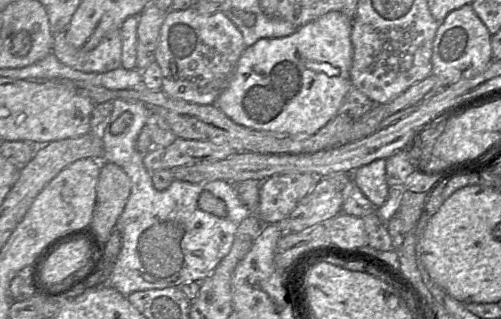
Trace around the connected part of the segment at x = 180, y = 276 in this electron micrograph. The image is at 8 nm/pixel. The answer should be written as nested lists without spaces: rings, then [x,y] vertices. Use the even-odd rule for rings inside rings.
[[[116,98],[113,101],[113,112],[105,120],[105,124],[99,131],[92,131],[103,140],[104,155],[101,161],[117,164],[131,180],[130,196],[114,229],[119,231],[122,237],[122,246],[109,278],[109,286],[126,297],[137,291],[180,287],[189,282],[204,281],[230,252],[240,222],[254,214],[243,204],[233,184],[223,180],[190,183],[174,179],[166,190],[157,191],[153,186],[151,173],[143,163],[144,154],[136,148],[138,136],[150,114],[146,106],[140,102],[130,103],[122,98]],[[125,112],[132,114],[132,122],[124,132],[113,134],[112,124]],[[203,191],[210,192],[225,203],[226,217],[220,218],[199,209],[198,198]]]

